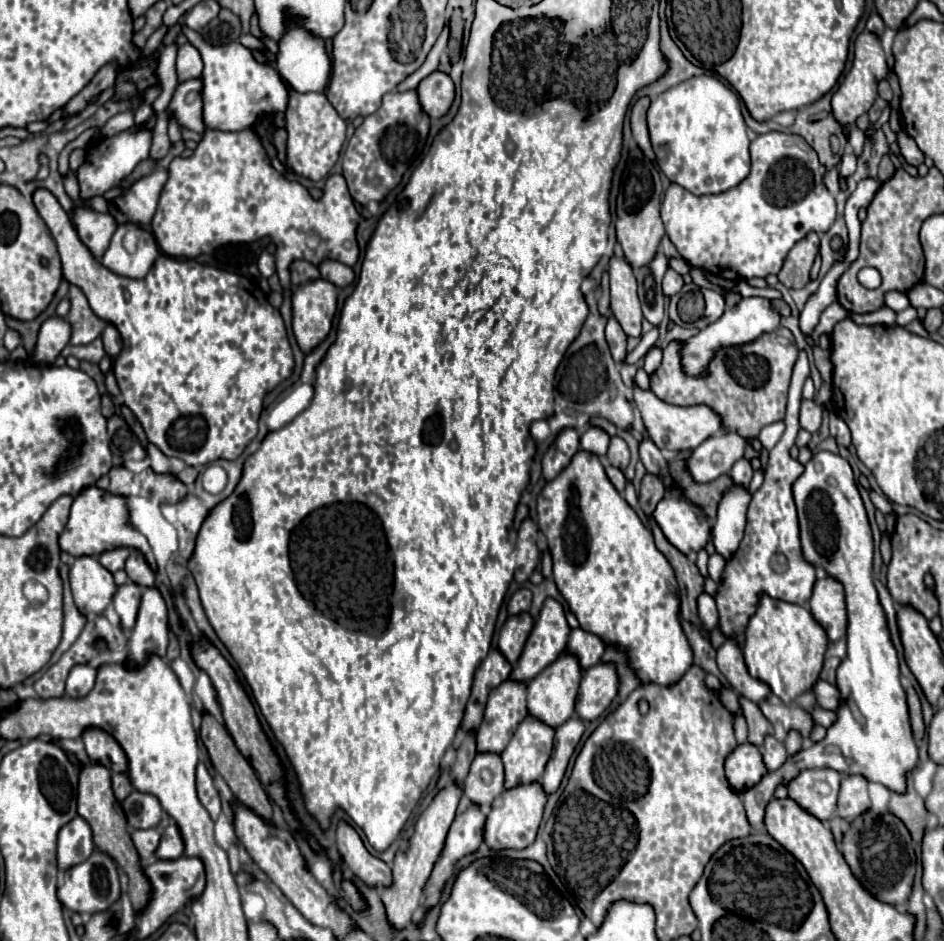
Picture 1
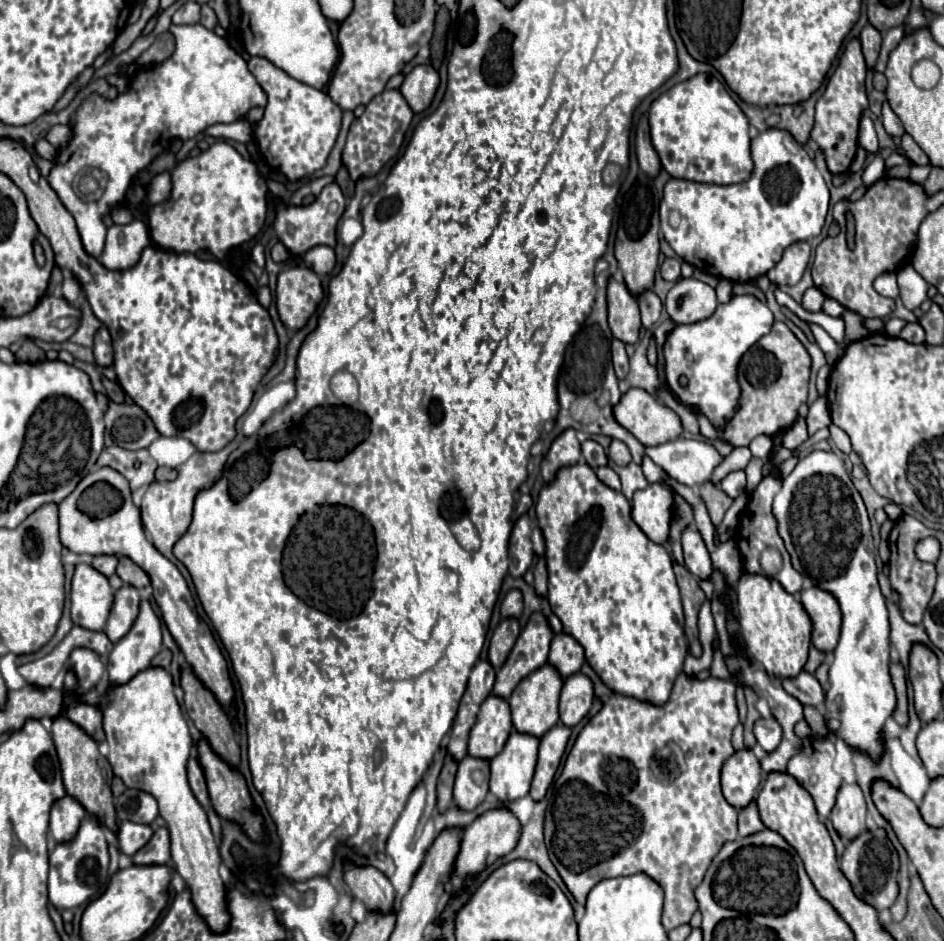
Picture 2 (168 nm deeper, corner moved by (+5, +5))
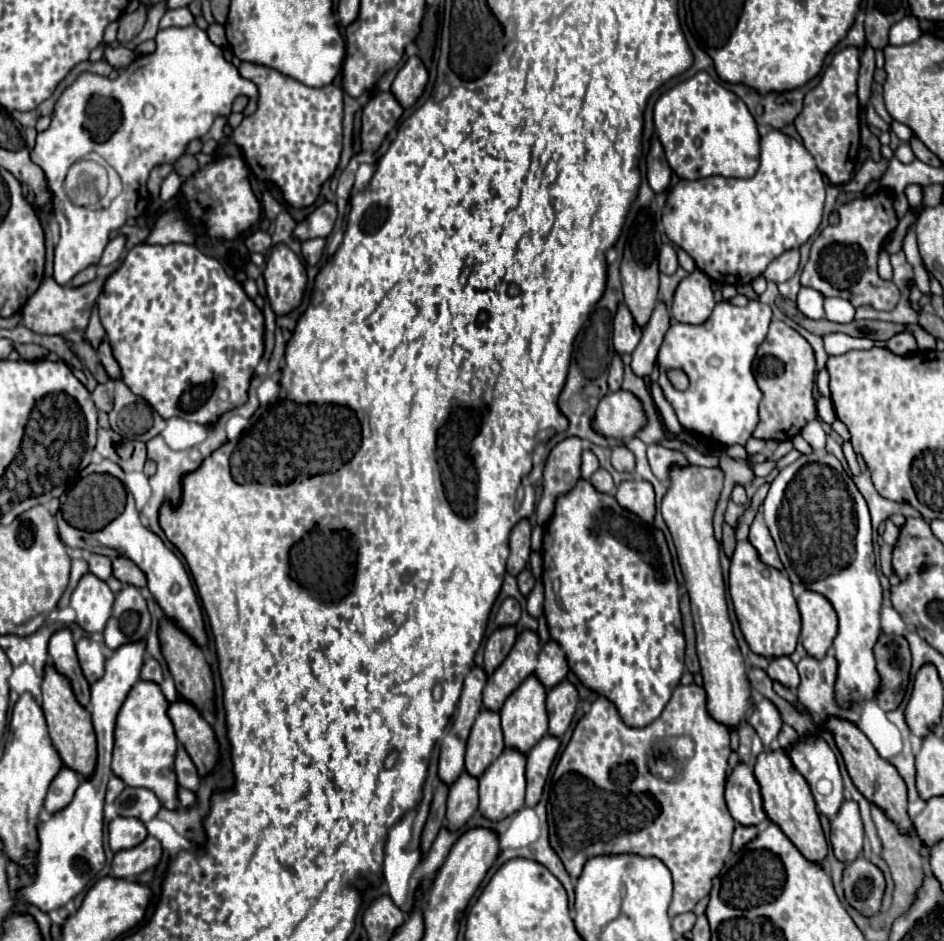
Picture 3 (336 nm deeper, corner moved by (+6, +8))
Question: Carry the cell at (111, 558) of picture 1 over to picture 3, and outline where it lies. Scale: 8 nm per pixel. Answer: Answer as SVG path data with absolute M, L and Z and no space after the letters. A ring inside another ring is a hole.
M90 555L88 565L90 565L90 571L102 581L106 581L112 575L112 561L106 555Z

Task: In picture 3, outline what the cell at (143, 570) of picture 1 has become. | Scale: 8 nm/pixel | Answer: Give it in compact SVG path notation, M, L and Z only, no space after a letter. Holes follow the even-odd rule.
M114 557L112 559L112 569L114 569L114 577L122 583L134 585L134 587L146 587L146 577L144 573L126 557Z

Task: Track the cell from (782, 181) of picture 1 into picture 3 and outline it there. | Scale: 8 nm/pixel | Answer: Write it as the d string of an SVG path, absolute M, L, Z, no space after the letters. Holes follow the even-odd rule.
M772 129L760 139L760 169L754 177L704 177L696 181L680 179L668 191L661 224L668 239L676 247L684 249L696 261L696 267L710 279L722 285L746 285L760 277L770 261L792 247L800 247L816 233L824 211L824 199L824 177L816 169L814 157L804 149L802 143L784 135L782 131Z

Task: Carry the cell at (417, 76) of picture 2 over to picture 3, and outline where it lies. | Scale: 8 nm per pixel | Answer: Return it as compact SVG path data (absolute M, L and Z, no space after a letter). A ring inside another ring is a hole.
M410 57L406 65L398 71L392 83L392 93L402 107L412 107L422 95L426 83L428 83L428 71L424 63L418 57Z

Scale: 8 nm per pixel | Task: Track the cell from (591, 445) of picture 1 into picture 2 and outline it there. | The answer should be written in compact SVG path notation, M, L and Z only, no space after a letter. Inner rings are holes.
M587 440L581 444L581 452L585 462L591 468L599 468L599 466L607 466L607 456L603 452L603 448L595 442L595 440Z

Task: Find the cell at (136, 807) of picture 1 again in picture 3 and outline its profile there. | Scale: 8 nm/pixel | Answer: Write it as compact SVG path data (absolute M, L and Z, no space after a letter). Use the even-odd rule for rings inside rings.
M126 787L120 797L114 801L118 815L122 817L136 817L144 823L148 823L152 817L156 817L156 813L160 811L160 801L158 797L148 791L148 789L134 789L134 787Z

